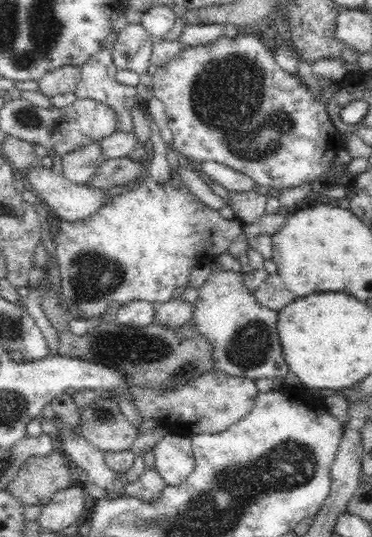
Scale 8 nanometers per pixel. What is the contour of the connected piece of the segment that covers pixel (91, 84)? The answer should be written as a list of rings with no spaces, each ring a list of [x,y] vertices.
[[[110,46],[102,48],[82,65],[82,81],[74,94],[77,99],[92,99],[110,105],[118,113],[116,129],[130,131],[133,127],[130,109],[135,105],[136,86],[122,85],[116,80],[118,71]]]

